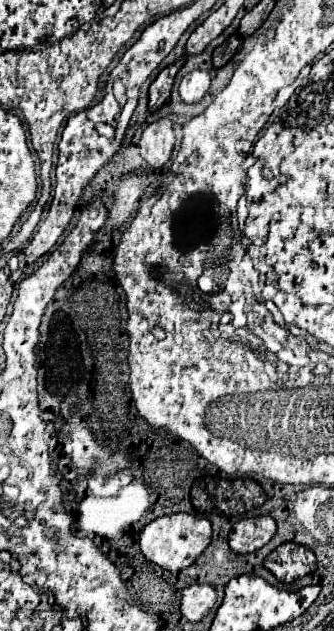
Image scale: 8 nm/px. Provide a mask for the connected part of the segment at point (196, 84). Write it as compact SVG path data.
M193 70L193 72L185 74L181 78L181 84L179 84L181 100L187 102L187 104L199 102L207 94L209 84L211 84L211 76L207 72L203 72L203 70Z

